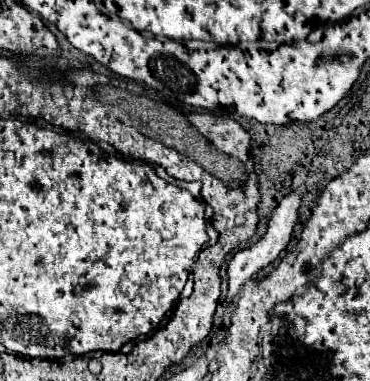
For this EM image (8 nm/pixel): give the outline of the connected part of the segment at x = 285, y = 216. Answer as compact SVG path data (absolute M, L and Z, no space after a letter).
M289 193L287 197L283 197L281 203L279 203L279 205L273 209L273 213L271 213L269 229L267 229L267 233L263 235L263 239L259 239L255 245L245 247L245 249L241 249L241 251L237 251L237 253L233 255L233 259L231 259L229 265L227 265L227 277L229 277L229 293L227 293L227 299L225 299L227 303L231 303L233 297L237 295L237 291L239 291L247 281L251 281L263 267L267 267L269 263L273 263L273 261L279 257L279 253L287 247L287 243L289 243L289 239L291 239L293 225L295 225L295 221L297 221L297 209L299 209L299 205L301 205L301 195L299 195L299 193Z

